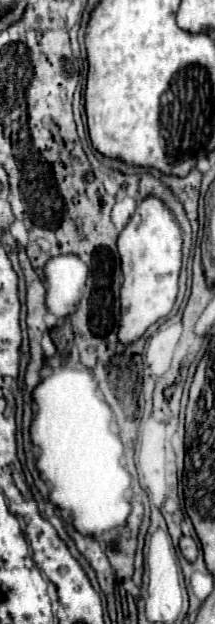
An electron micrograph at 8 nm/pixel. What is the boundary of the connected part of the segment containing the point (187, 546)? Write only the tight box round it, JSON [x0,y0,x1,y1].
[179,536,197,562]

